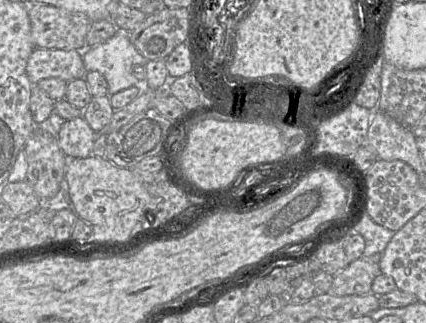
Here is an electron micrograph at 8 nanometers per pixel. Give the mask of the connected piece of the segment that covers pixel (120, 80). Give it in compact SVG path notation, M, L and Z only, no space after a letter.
M119 30L104 43L84 49L82 57L86 71L97 71L106 79L109 96L132 86L139 85L137 78L132 75L132 67L146 66L148 62L130 41L129 33Z

